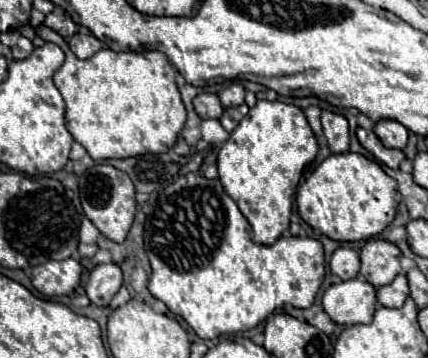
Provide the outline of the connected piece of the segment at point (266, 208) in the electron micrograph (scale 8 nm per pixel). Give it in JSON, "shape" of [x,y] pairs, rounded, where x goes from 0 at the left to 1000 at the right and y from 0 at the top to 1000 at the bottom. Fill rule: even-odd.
{"shape":[[[605,279],[563,346],[540,369],[507,436],[521,531],[554,564],[563,598],[591,637],[591,676],[629,687],[675,637],[685,547],[708,469],[741,436],[741,391],[713,318],[666,285]]]}

